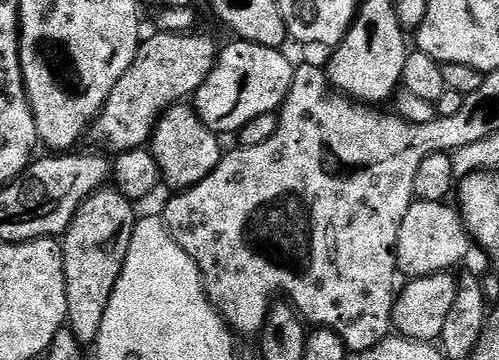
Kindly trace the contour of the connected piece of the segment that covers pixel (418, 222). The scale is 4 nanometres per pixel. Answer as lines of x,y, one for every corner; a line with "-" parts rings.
416,200
413,201
410,212
406,212
406,217
402,219
402,228
398,228
396,269
408,280
447,274
455,271
455,266
467,256
468,246
470,247
470,235
455,205

